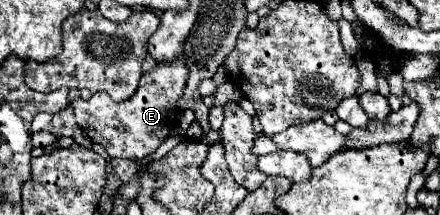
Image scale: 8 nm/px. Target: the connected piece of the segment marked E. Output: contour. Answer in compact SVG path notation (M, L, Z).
M179 57L179 61L173 61L173 65L157 65L155 71L143 73L139 89L127 101L111 103L111 97L107 93L93 93L91 99L79 98L71 106L79 127L93 143L103 145L111 157L143 159L151 155L171 133L175 121L173 117L177 115L177 99L183 93L185 81L185 59Z

